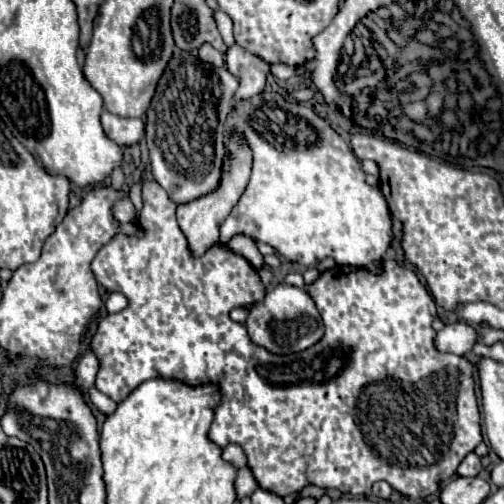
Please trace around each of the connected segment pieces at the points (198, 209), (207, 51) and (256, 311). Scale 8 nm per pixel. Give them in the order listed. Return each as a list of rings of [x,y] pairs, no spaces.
[[[233,131],[227,139],[225,139],[225,157],[223,157],[223,175],[221,175],[221,183],[217,189],[213,189],[211,193],[205,193],[193,201],[187,201],[183,205],[177,205],[177,221],[179,227],[183,229],[185,237],[189,239],[189,245],[193,249],[195,255],[203,255],[211,245],[219,243],[219,225],[225,221],[225,217],[231,213],[233,205],[239,201],[241,193],[245,191],[245,185],[249,181],[249,173],[251,173],[251,153],[249,153],[249,145],[245,145],[245,139],[241,137],[241,133]]]
[[[207,43],[199,49],[199,59],[205,61],[205,63],[211,63],[211,65],[217,65],[217,67],[223,67],[225,65],[223,55],[217,49],[213,49],[211,45],[207,45]]]
[[[279,283],[275,289],[265,293],[265,297],[249,311],[245,327],[255,345],[261,345],[275,355],[305,351],[323,337],[323,321],[313,299],[305,289],[287,283]]]

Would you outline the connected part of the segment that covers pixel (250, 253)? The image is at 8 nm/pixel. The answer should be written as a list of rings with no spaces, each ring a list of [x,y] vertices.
[[[235,235],[229,243],[227,243],[227,247],[229,249],[233,249],[235,253],[239,253],[239,255],[243,255],[251,265],[263,265],[263,261],[261,261],[261,253],[257,251],[257,247],[253,245],[253,241],[249,239],[249,237],[245,237],[245,235]]]

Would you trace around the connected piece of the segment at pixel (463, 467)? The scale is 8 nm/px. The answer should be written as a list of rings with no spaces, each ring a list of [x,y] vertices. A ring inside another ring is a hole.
[[[469,453],[469,455],[461,461],[461,465],[459,465],[459,469],[457,469],[457,475],[461,475],[461,477],[477,477],[481,469],[483,469],[481,457],[477,457],[477,453]]]

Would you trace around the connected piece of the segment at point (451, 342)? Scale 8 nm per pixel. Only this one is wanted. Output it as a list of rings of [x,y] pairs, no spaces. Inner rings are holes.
[[[455,321],[445,325],[435,337],[435,347],[439,351],[451,351],[455,355],[465,355],[473,349],[473,345],[479,341],[479,333],[473,325],[465,321]]]

